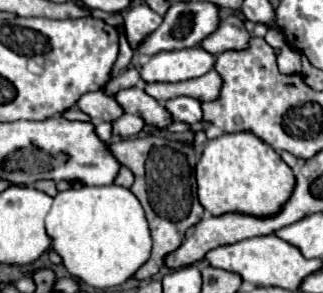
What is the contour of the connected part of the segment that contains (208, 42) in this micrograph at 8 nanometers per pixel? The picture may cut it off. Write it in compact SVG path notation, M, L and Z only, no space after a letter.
M225 16L217 28L215 34L203 40L201 48L209 54L217 56L227 50L245 50L249 48L249 32L245 30L245 24L239 16Z

